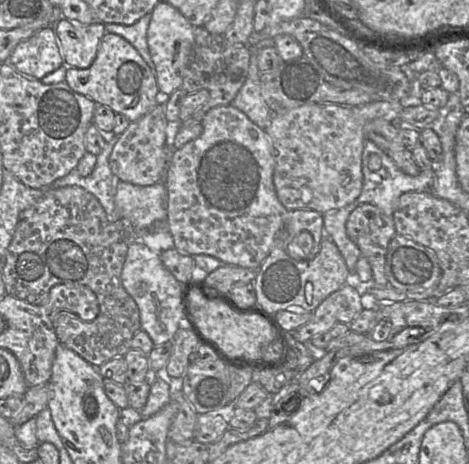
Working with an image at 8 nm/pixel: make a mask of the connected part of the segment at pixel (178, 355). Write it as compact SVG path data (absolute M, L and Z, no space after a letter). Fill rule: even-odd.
M191 323L187 324L187 328L179 329L171 342L172 352L166 366L162 370L156 371L157 376L167 384L169 384L170 378L177 379L184 375L193 352L206 343Z

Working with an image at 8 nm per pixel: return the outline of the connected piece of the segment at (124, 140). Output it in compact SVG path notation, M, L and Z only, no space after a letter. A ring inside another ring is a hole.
M159 103L145 116L131 122L118 139L109 156L109 167L120 182L134 185L153 185L163 179L167 169L170 154L174 149L167 145L166 104Z

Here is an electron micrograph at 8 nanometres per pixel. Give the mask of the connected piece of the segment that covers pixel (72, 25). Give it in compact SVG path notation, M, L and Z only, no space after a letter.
M61 18L53 27L65 66L88 68L95 60L99 42L106 34L105 24L85 25Z

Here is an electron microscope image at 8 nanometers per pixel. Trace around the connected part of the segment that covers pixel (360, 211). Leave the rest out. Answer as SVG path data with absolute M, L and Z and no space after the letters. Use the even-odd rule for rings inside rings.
M372 204L354 209L346 222L349 238L358 246L372 269L373 282L386 286L385 257L387 247L397 234L393 215L386 214Z

